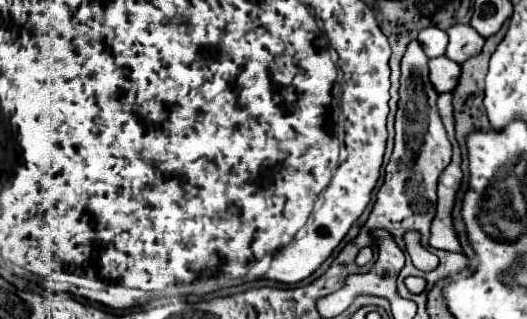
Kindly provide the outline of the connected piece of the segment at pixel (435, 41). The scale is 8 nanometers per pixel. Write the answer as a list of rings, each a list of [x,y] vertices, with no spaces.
[[[427,27],[427,29],[419,31],[417,41],[423,45],[425,55],[433,59],[433,57],[445,53],[445,47],[447,47],[447,33],[445,33],[445,31],[439,31],[439,29],[435,29],[435,27]]]

